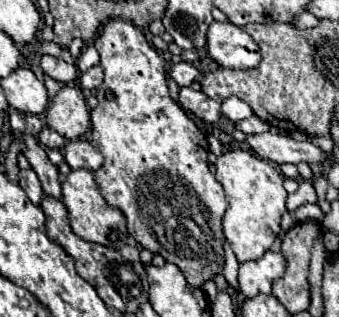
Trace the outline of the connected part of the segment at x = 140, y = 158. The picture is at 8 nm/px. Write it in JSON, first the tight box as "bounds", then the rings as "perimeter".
{"bounds":[91,18,227,288],"perimeter":[[[121,18],[109,20],[95,40],[95,48],[105,72],[105,80],[97,88],[99,106],[91,110],[91,144],[105,158],[103,166],[93,172],[95,182],[103,198],[125,212],[129,234],[143,248],[177,264],[187,282],[201,288],[205,280],[213,278],[213,274],[223,268],[225,236],[221,232],[221,218],[227,210],[225,192],[207,166],[207,140],[183,108],[169,96],[165,84],[165,60],[133,22]]]}

